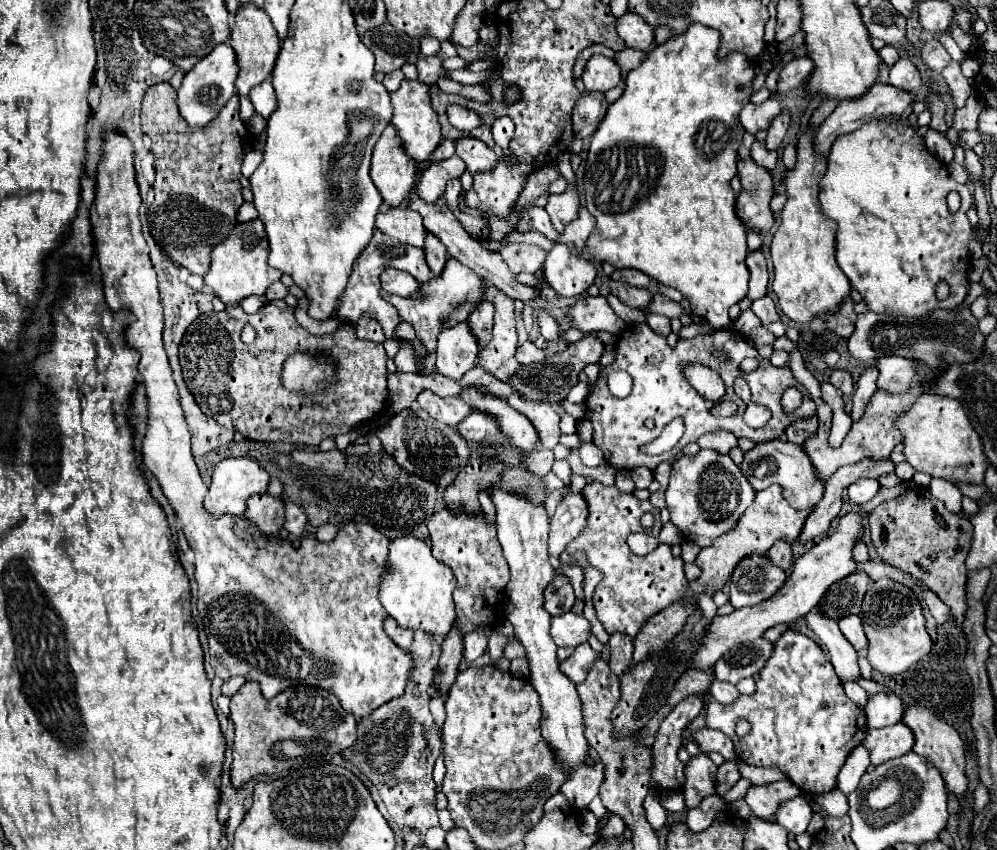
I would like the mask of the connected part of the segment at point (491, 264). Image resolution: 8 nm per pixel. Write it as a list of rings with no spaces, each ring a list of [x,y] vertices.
[[[410,196],[410,198],[408,198],[408,208],[416,210],[416,212],[424,218],[426,230],[428,230],[430,234],[434,234],[434,236],[446,246],[446,250],[448,250],[450,256],[454,256],[456,260],[460,260],[464,266],[472,268],[472,270],[474,270],[478,276],[482,276],[486,282],[492,282],[498,290],[506,292],[506,294],[508,294],[510,298],[514,298],[514,300],[532,302],[532,300],[538,300],[538,298],[540,298],[540,292],[538,292],[538,290],[534,290],[532,286],[520,284],[520,282],[516,280],[516,276],[510,272],[510,268],[506,268],[506,262],[502,260],[502,256],[500,256],[498,252],[490,252],[490,250],[482,248],[482,244],[476,242],[476,240],[464,230],[464,226],[460,224],[460,220],[458,220],[458,218],[450,212],[450,208],[446,206],[444,198],[440,198],[440,200],[434,202],[434,204],[426,204],[424,200],[418,200],[416,196]]]

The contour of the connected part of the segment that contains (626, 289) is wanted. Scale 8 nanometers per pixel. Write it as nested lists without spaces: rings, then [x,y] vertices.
[[[610,280],[608,288],[614,296],[618,296],[630,308],[644,310],[652,302],[652,292],[648,288],[634,288],[634,286],[628,286],[622,282],[614,282],[614,280]]]

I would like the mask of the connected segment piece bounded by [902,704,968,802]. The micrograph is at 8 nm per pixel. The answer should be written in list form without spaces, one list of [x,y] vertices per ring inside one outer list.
[[[916,704],[912,708],[906,708],[906,716],[902,718],[902,722],[906,726],[912,728],[914,736],[916,736],[916,744],[914,744],[914,752],[928,758],[940,772],[940,776],[944,778],[944,784],[946,784],[946,790],[948,794],[956,796],[958,802],[964,800],[964,794],[968,790],[968,780],[966,780],[966,774],[964,774],[964,746],[962,746],[962,740],[958,736],[958,732],[954,728],[950,728],[944,720],[938,720],[938,716],[934,716],[926,706],[922,704]]]

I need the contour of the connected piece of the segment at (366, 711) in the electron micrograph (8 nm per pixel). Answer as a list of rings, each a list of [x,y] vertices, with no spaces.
[[[106,134],[104,158],[98,166],[98,192],[96,212],[98,224],[94,236],[98,238],[98,262],[102,270],[104,296],[112,312],[128,310],[136,316],[132,324],[124,328],[124,338],[130,348],[140,352],[138,372],[146,386],[148,418],[146,436],[142,440],[142,464],[154,474],[164,496],[174,508],[190,548],[196,554],[196,582],[198,582],[198,612],[204,622],[204,630],[210,644],[210,664],[222,680],[232,676],[244,676],[256,680],[264,698],[274,698],[282,688],[304,682],[324,688],[338,696],[342,708],[354,714],[358,720],[370,716],[382,704],[400,698],[404,686],[414,670],[410,652],[398,648],[384,632],[384,620],[388,612],[378,600],[378,588],[382,574],[388,570],[388,546],[390,540],[370,524],[342,524],[338,534],[330,542],[318,542],[316,538],[302,538],[302,546],[296,550],[288,540],[280,536],[268,536],[256,528],[256,524],[244,516],[212,516],[204,508],[204,496],[208,486],[198,474],[190,450],[190,432],[182,414],[180,396],[172,378],[172,368],[162,346],[162,304],[158,296],[158,282],[150,264],[148,246],[140,230],[140,190],[134,176],[134,148],[122,134]]]

